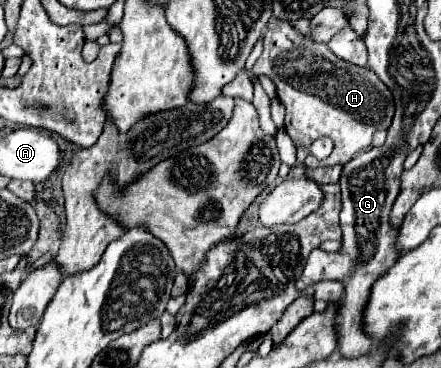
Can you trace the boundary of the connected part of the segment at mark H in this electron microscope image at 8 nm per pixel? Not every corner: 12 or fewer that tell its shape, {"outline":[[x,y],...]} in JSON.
{"outline":[[271,18],[267,74],[297,146],[327,136],[349,162],[395,102],[367,66]]}

